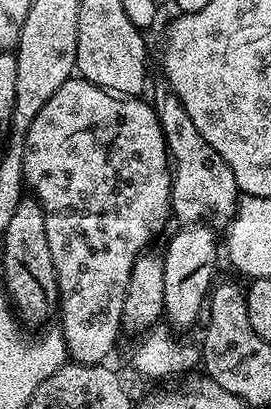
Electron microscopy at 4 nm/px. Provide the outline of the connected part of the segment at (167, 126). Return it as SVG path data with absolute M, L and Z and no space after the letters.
M160 82L156 86L153 107L161 122L161 130L167 143L167 154L171 158L171 216L179 219L178 223L183 226L204 223L216 230L226 229L231 223L231 217L241 195L237 178L233 178L233 170L229 170L225 158L221 158L221 154L217 154L217 150L213 150L213 146L209 146L205 138L201 138L197 126L193 126L193 118L185 114L185 106L181 106L181 102L166 83Z

